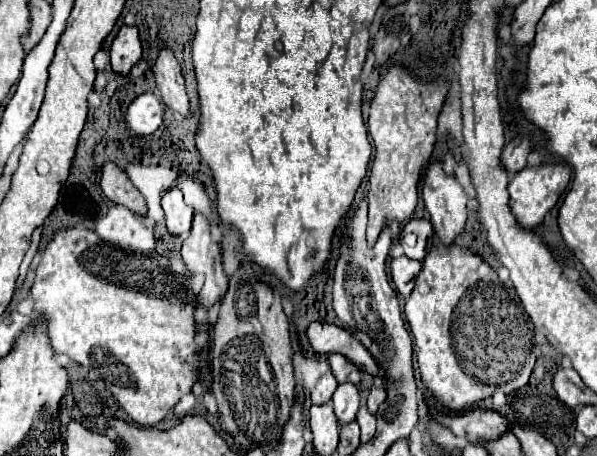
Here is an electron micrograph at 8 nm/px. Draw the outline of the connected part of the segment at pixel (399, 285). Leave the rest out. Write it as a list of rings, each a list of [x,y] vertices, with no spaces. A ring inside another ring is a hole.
[[[407,256],[393,258],[393,262],[391,262],[391,278],[393,278],[393,284],[395,284],[395,288],[397,288],[397,292],[401,296],[407,298],[411,294],[421,268],[423,268],[421,262],[411,260]]]

